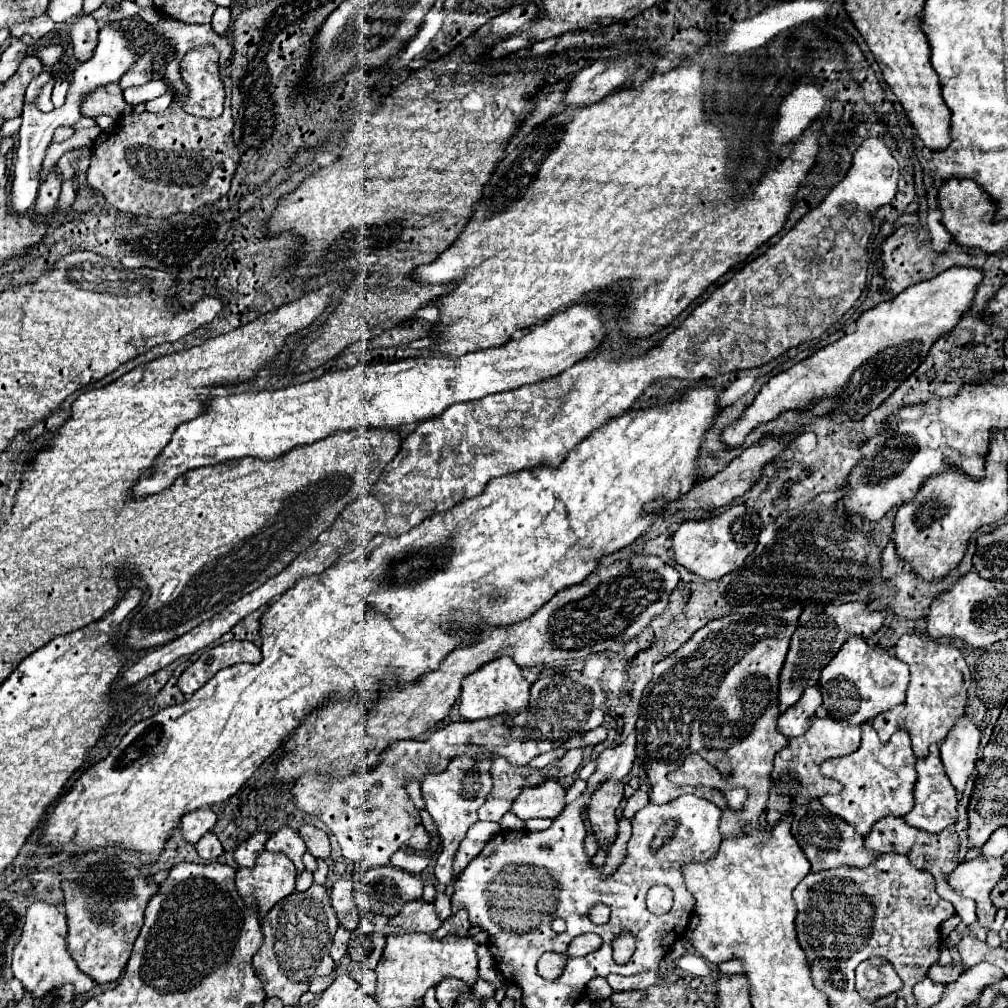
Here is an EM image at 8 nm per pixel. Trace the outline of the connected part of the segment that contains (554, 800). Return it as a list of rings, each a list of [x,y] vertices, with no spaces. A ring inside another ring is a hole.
[[[544,780],[538,786],[526,786],[512,802],[510,812],[520,820],[556,818],[564,806],[564,788],[556,780]]]

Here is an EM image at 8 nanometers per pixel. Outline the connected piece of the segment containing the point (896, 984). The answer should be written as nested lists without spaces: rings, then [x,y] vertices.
[[[868,958],[856,968],[856,990],[868,1002],[898,992],[902,982],[886,958]]]

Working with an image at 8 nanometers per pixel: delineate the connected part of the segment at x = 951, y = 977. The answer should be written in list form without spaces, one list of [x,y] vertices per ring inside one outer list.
[[[932,964],[928,970],[928,976],[934,982],[954,982],[956,976],[960,976],[962,972],[966,972],[964,964],[950,964],[950,966],[942,966],[942,964]]]

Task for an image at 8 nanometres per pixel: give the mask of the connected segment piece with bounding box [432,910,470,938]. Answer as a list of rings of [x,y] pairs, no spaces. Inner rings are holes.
[[[460,910],[460,912],[452,914],[450,918],[446,918],[446,920],[442,922],[442,926],[440,926],[436,932],[432,932],[432,936],[434,936],[434,938],[442,938],[442,936],[446,936],[446,934],[450,934],[450,932],[454,932],[454,934],[458,934],[458,936],[468,936],[468,928],[470,928],[468,912],[466,912],[466,910]]]

